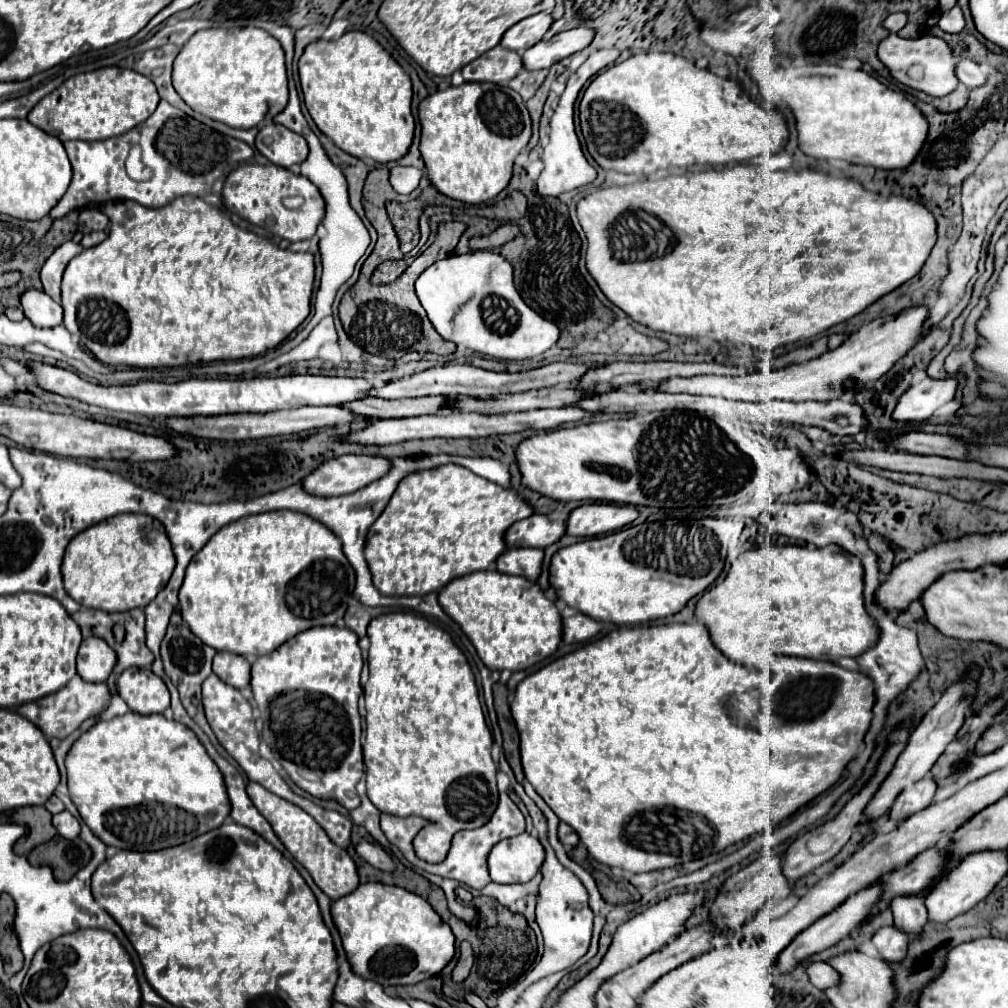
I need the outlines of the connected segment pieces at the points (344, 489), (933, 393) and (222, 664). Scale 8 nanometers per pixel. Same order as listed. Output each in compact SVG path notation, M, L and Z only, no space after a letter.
M347 454L321 464L303 480L305 490L321 496L341 496L361 490L371 482L383 478L393 468L389 458Z
M927 376L925 380L913 384L899 398L893 418L905 420L905 422L925 422L933 416L933 412L937 408L941 408L945 402L953 400L957 386L959 386L959 382L955 376L947 376L941 380Z
M217 652L213 658L213 672L223 680L229 682L229 686L235 688L245 688L249 686L251 680L251 664L247 658L231 652Z

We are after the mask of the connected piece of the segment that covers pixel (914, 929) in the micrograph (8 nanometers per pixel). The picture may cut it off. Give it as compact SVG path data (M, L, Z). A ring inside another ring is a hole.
M909 896L909 898L895 898L891 902L891 912L895 916L895 928L907 934L909 938L919 938L925 922L927 922L927 910L923 904L923 898Z

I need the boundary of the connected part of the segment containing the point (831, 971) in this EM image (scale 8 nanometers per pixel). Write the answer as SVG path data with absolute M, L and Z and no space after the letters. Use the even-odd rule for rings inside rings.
M823 962L811 964L807 968L807 974L809 974L809 980L813 982L813 986L817 986L819 990L827 990L827 988L841 984L841 974L837 974L837 970L833 966L823 964Z

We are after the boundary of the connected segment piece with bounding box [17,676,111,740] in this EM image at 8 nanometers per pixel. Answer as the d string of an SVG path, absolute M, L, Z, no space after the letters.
M73 676L67 686L63 686L59 692L49 694L37 702L27 702L17 708L17 712L25 718L29 718L43 734L45 738L67 738L71 732L75 732L87 718L101 716L111 704L111 692L107 682L85 682L81 676Z

